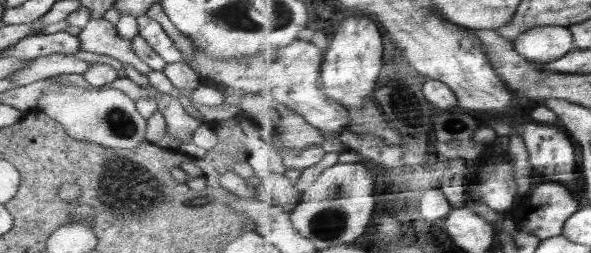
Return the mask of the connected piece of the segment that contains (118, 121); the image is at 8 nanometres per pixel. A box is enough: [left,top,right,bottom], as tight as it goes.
[35,76,149,150]

